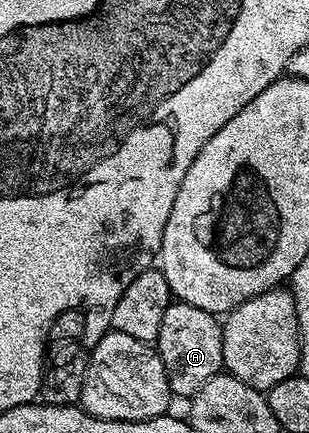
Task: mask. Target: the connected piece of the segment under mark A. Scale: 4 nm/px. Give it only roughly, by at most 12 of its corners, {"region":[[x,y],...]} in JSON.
{"region":[[170,301],[155,349],[176,397],[225,361],[218,315]]}

